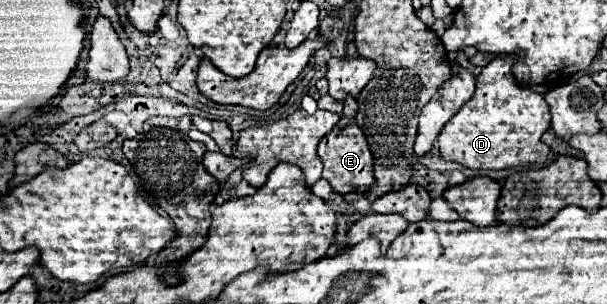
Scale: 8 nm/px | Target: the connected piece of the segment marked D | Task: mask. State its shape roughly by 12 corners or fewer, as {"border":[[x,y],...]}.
{"border":[[515,56],[477,76],[439,132],[473,170],[543,164],[549,106],[515,84]]}

